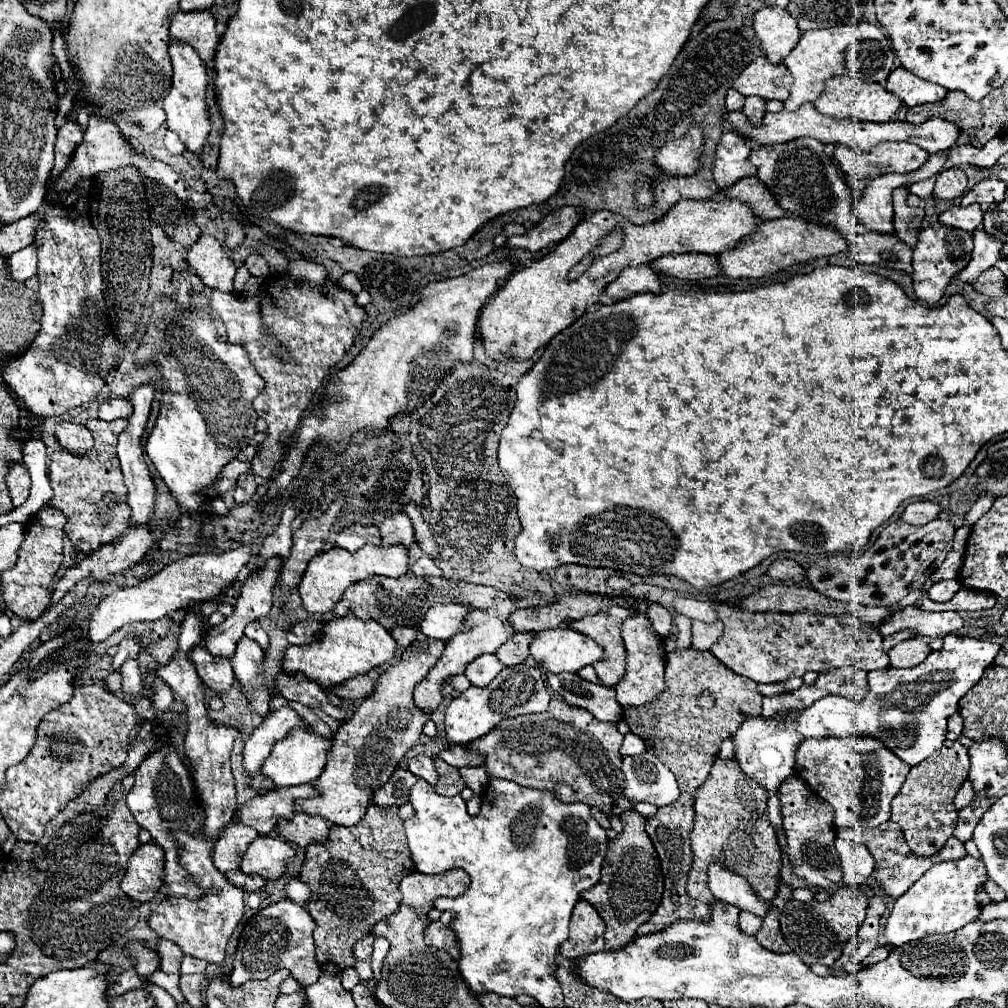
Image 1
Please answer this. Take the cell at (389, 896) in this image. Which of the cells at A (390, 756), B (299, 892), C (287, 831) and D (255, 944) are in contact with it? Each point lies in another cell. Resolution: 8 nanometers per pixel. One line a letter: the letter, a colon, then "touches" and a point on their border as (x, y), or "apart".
A: touches (354, 824)
B: touches (310, 889)
C: touches (320, 841)
D: touches (313, 937)

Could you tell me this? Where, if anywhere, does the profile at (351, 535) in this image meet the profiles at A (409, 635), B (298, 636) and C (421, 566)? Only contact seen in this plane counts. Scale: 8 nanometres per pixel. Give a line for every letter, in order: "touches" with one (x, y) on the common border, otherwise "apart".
A: apart
B: apart
C: apart

